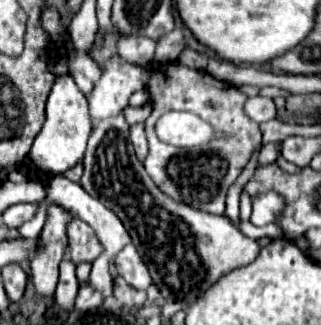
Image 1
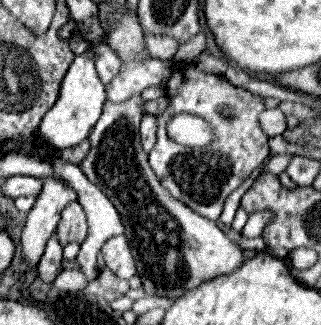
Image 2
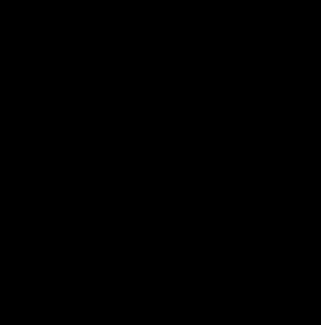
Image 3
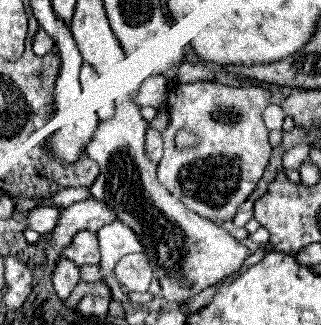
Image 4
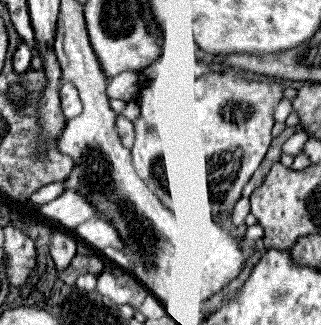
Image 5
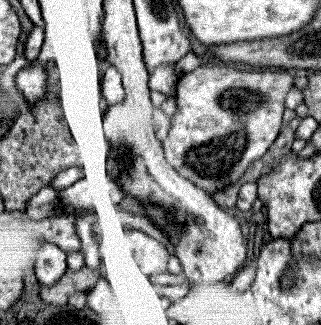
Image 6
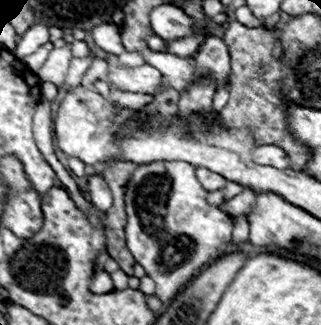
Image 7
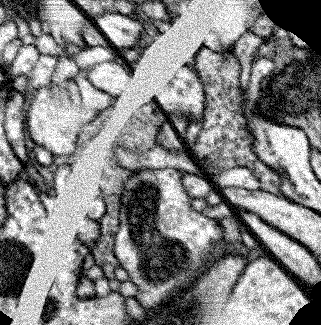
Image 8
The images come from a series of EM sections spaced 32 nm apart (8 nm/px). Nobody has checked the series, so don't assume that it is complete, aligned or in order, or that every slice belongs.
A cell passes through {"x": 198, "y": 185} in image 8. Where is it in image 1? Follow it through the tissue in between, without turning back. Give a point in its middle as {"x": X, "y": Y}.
{"x": 138, "y": 131}

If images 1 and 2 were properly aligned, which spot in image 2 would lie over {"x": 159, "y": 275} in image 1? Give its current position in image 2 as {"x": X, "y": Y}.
{"x": 144, "y": 270}

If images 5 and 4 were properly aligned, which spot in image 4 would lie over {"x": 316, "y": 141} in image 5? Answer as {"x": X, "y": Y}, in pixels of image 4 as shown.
{"x": 318, "y": 152}

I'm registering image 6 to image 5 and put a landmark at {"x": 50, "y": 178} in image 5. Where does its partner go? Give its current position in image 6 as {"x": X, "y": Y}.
{"x": 64, "y": 167}

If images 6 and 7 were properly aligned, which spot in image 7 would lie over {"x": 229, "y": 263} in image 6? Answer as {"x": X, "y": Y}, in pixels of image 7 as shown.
{"x": 64, "y": 130}

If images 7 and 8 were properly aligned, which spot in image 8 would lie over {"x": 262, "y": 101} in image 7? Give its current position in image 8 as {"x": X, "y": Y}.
{"x": 236, "y": 124}

